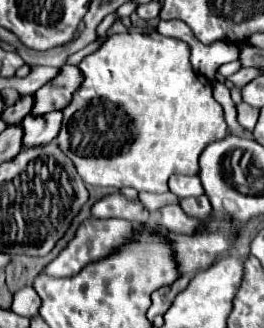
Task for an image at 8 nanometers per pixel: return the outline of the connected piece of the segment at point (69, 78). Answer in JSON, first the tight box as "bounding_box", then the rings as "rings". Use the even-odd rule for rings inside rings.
{"bounding_box":[31,66,81,116],"rings":[[[63,66],[61,74],[55,80],[51,80],[49,84],[45,84],[45,88],[39,88],[35,92],[31,114],[43,116],[53,110],[63,110],[69,104],[73,92],[79,88],[77,84],[81,84],[79,68],[77,66]]]}

